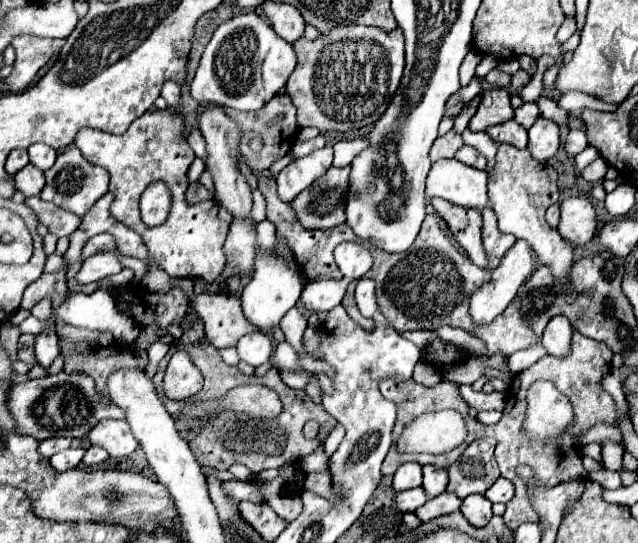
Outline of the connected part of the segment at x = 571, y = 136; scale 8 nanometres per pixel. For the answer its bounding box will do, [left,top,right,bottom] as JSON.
[565,130,587,158]

